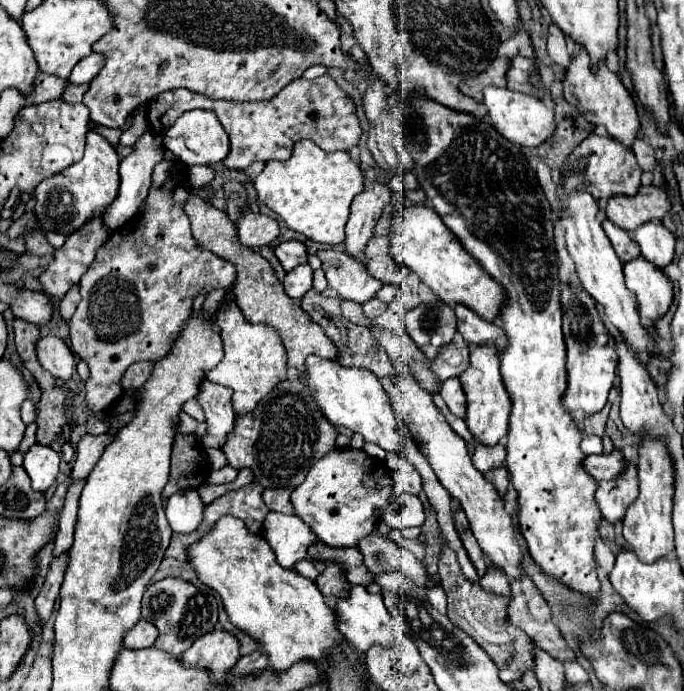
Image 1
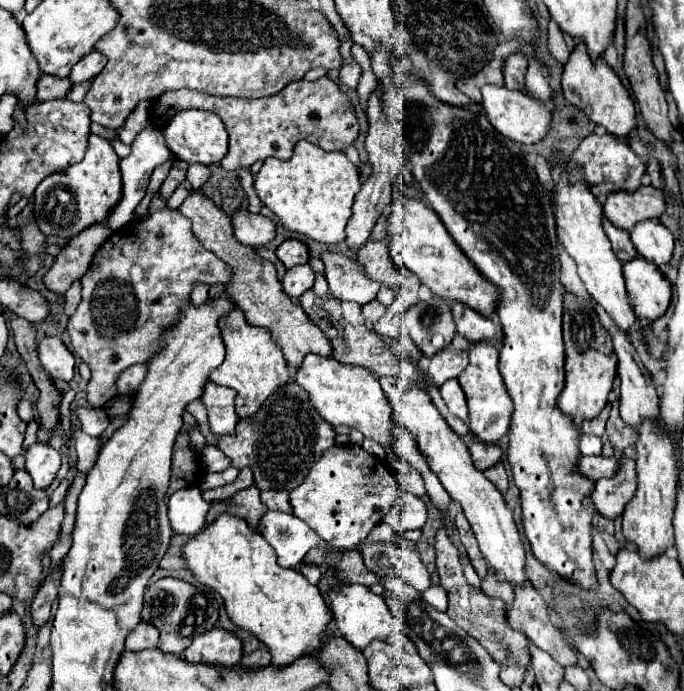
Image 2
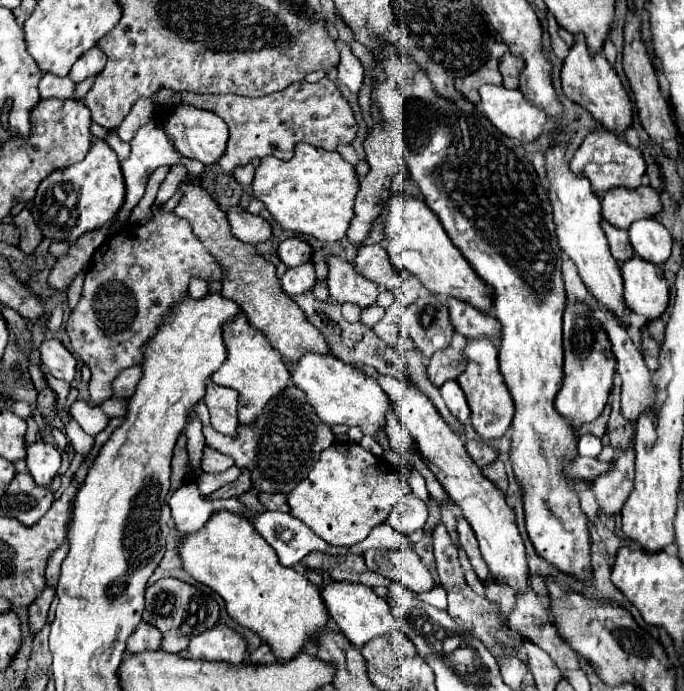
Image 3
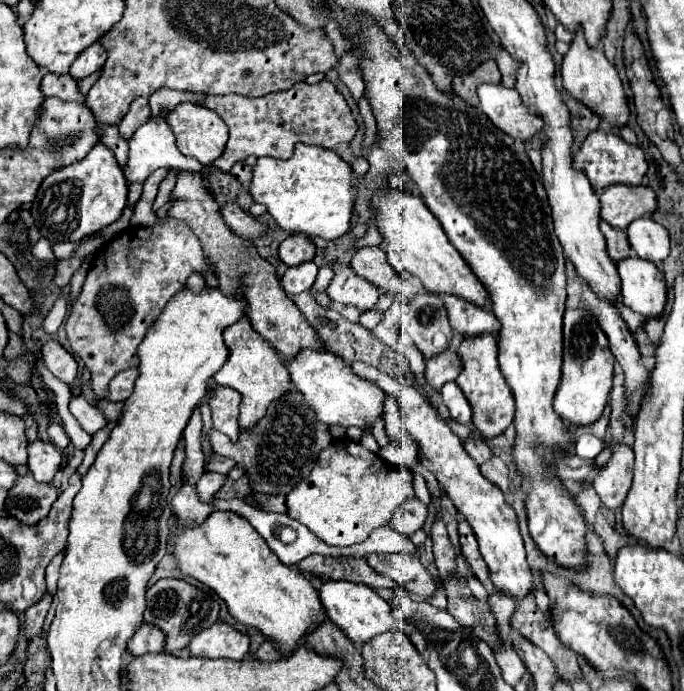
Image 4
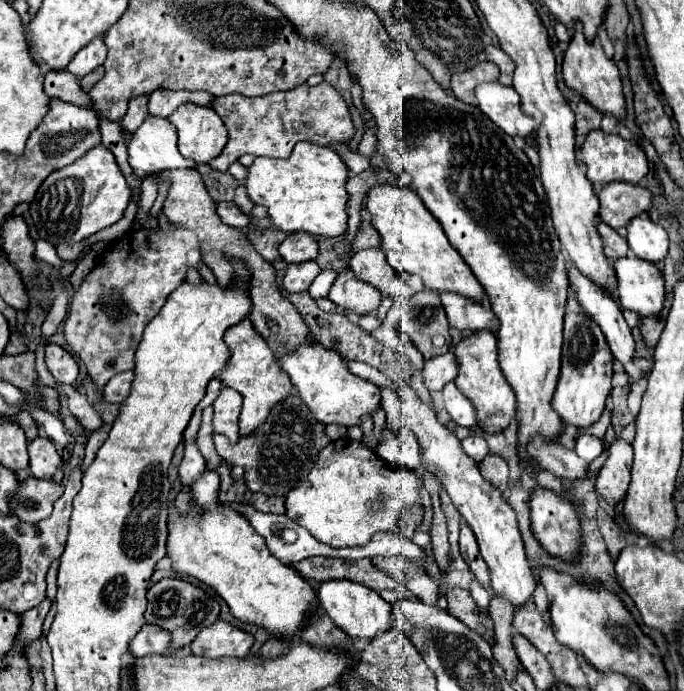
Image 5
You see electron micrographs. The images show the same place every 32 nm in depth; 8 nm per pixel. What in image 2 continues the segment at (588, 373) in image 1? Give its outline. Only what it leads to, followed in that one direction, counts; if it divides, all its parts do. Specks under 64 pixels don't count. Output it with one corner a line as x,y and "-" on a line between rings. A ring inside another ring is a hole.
564,294
564,348
566,348
566,384
558,396
558,408
570,416
582,416
582,420
596,418
608,402
612,382
616,376
616,354
604,326
600,324
594,308
584,298

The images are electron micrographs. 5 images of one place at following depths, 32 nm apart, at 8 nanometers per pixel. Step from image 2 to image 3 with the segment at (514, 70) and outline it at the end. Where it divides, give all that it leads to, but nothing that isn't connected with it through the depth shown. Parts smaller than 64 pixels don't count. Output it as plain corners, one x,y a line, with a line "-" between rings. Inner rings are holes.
506,52
504,56
500,56
500,72
504,76
504,86
506,88
518,88
518,74
520,74
520,58
512,56
510,52

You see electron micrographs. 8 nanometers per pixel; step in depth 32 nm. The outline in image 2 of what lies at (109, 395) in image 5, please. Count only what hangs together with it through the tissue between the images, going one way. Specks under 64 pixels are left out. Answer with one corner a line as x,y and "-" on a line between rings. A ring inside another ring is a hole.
136,364
126,368
116,380
118,396
132,396
140,386
140,382
144,380
144,376
146,376
146,364

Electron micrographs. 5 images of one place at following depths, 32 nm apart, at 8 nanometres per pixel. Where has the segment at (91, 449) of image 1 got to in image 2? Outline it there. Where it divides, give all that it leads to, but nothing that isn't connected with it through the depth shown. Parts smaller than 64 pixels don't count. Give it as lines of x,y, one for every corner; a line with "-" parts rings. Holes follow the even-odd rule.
70,426
70,438
74,440
74,448
78,454
78,470
88,472
92,462
98,458
98,452
100,452
98,438
84,434
78,426

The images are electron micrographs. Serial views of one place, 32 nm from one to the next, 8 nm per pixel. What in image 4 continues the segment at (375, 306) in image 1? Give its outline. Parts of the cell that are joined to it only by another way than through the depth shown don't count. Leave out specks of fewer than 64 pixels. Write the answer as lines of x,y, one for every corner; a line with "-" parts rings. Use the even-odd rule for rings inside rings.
368,310
360,316
360,324
366,328
366,330
374,330
382,320
382,314
378,310

